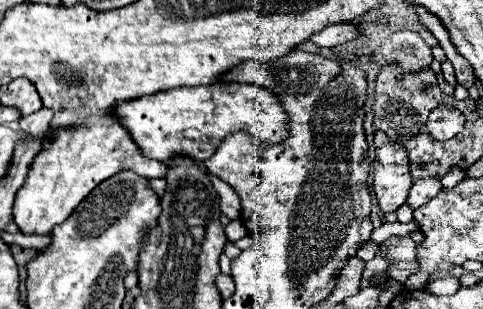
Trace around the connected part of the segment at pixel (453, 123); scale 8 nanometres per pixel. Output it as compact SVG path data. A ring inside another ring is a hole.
M448 104L436 106L428 116L428 132L437 140L446 141L457 135L464 128L464 114Z

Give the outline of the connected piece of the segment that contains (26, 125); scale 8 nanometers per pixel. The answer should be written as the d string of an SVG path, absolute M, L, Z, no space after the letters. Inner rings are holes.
M42 108L42 110L38 110L36 114L24 116L24 118L20 120L20 128L38 138L40 134L46 132L46 128L50 126L50 122L52 122L52 110Z

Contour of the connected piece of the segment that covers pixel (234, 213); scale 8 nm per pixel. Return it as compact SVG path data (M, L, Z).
M206 170L206 176L212 180L212 186L214 186L214 190L218 192L218 196L220 196L220 210L222 210L222 214L226 214L230 220L234 220L234 218L240 218L240 196L238 196L238 192L234 192L232 188L230 188L230 184L226 184L226 182L222 182L218 176L214 176L214 174L210 174L208 170Z

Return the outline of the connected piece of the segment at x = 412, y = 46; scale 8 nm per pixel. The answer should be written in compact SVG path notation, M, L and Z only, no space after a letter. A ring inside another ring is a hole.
M400 30L374 52L374 60L378 64L398 62L408 72L418 72L420 68L430 66L432 52L430 46L426 46L418 34L410 30Z

